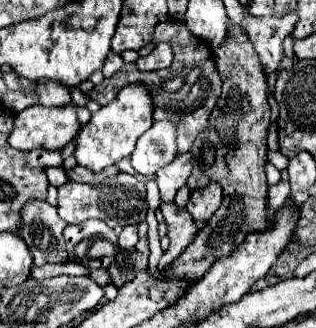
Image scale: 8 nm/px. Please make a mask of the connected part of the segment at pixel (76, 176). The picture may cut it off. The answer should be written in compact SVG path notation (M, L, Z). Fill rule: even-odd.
M79 165L74 167L72 171L66 171L66 175L68 175L68 179L72 179L72 181L76 181L76 183L85 183L85 184L93 184L100 183L100 181L104 181L104 179L108 179L108 177L116 177L116 173L118 173L118 167L108 167L108 169L102 169L100 173L93 173Z

